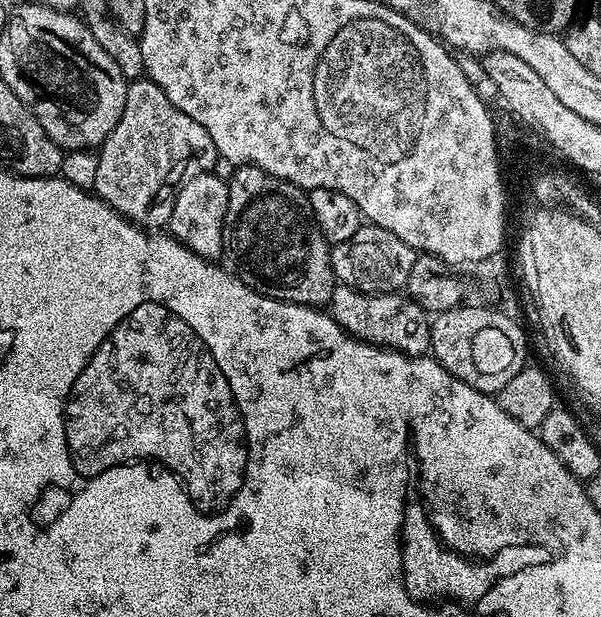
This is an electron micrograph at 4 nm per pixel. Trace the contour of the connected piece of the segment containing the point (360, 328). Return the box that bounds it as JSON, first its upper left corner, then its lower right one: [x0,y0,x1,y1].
[329,285,431,358]

